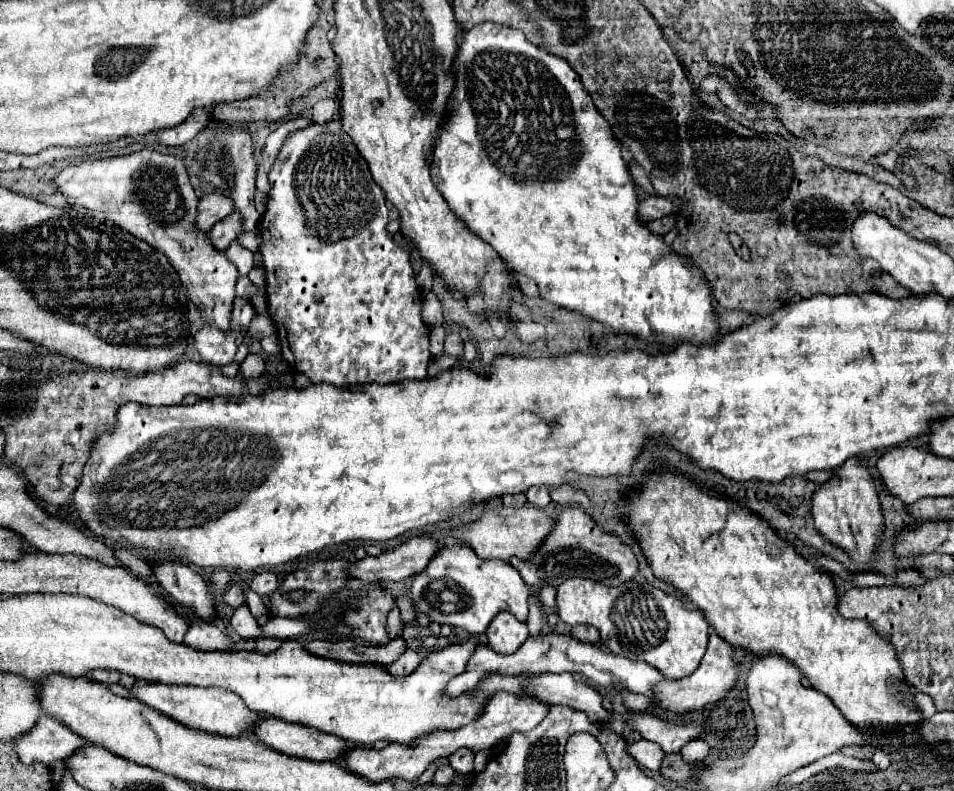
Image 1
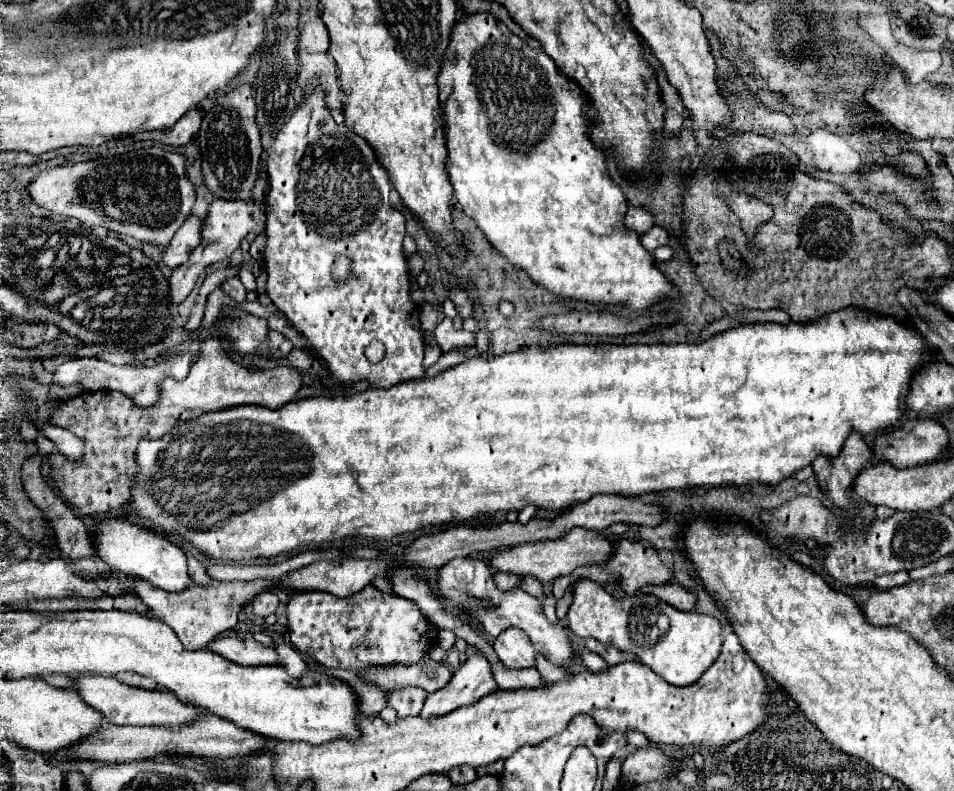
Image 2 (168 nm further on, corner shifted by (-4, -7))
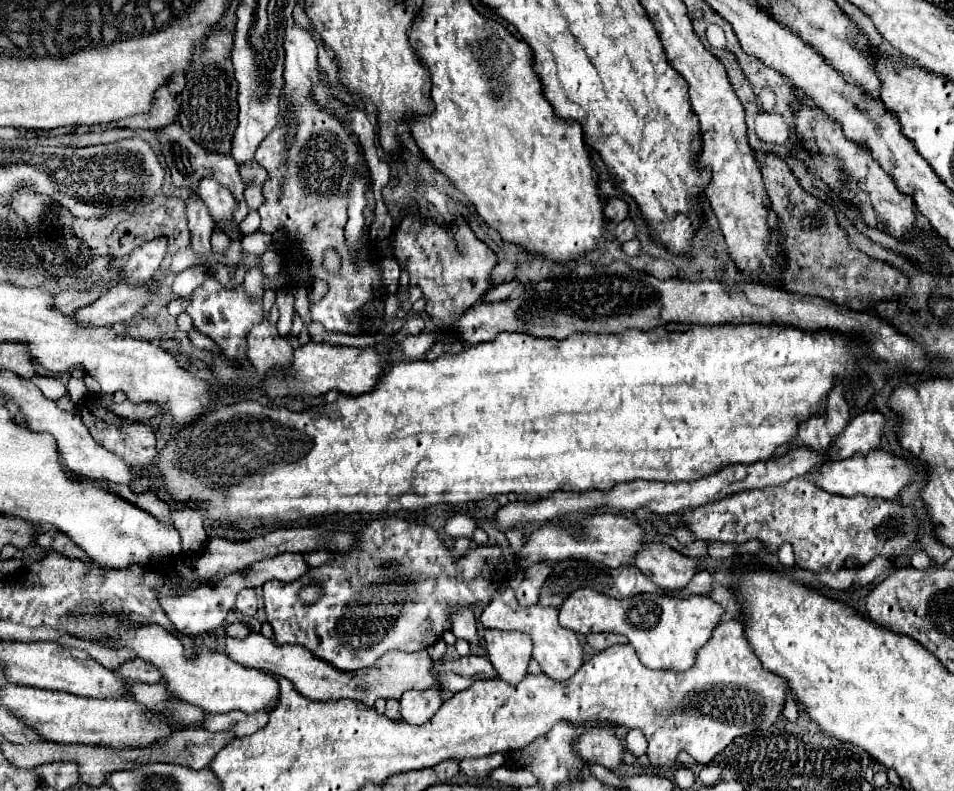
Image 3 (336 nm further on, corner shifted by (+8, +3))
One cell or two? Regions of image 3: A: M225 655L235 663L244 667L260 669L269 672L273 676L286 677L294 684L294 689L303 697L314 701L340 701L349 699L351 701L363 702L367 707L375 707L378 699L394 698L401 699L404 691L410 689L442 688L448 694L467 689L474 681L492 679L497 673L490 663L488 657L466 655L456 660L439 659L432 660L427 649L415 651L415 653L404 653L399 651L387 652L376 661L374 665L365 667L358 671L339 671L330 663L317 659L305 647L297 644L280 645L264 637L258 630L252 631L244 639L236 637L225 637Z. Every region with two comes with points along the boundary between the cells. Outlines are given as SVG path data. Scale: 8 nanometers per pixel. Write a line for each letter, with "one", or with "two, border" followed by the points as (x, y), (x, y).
A: two, border (432, 660), (430, 672), (441, 687)

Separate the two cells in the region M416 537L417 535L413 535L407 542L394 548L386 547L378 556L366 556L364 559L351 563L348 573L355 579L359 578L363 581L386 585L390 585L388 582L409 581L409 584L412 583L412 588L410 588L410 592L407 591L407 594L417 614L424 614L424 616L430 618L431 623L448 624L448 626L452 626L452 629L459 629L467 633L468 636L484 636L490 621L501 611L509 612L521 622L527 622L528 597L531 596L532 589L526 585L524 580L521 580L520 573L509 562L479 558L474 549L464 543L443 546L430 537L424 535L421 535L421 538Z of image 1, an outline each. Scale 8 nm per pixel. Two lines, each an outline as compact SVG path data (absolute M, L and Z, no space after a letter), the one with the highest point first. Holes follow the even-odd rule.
M413 535L407 542L394 548L384 548L378 556L366 556L364 559L359 559L357 562L351 563L348 573L353 578L359 578L368 582L383 583L390 585L388 582L406 582L410 581L411 576L424 570L428 562L434 557L436 551L439 550L441 544L430 537L421 535L421 538L416 538Z
M464 543L454 544L454 546L441 545L424 570L411 576L410 583L412 583L412 588L410 588L410 592L407 591L407 594L417 614L424 614L430 618L431 623L448 624L448 626L452 626L452 629L459 629L468 636L484 636L490 621L501 611L509 612L521 622L527 622L528 597L531 596L532 589L526 585L524 580L521 580L520 573L504 560L479 558L474 549Z

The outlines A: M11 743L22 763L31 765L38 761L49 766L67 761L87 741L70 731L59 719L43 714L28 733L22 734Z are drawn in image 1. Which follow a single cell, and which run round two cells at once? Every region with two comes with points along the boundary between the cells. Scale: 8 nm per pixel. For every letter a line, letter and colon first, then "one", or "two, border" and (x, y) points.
A: one

